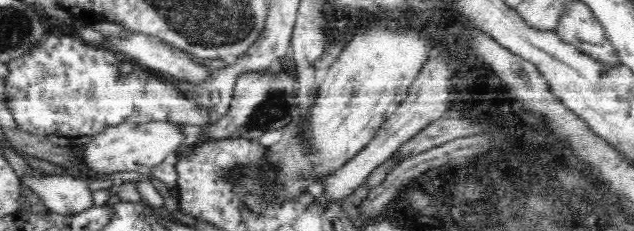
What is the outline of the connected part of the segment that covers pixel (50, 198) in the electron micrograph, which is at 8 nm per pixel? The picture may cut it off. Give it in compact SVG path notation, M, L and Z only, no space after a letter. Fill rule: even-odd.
M31 166L29 169L29 173L25 171L25 175L19 178L19 184L40 198L46 209L59 213L79 213L91 207L92 192L85 175L72 177Z

